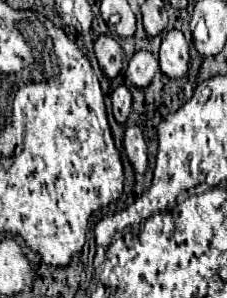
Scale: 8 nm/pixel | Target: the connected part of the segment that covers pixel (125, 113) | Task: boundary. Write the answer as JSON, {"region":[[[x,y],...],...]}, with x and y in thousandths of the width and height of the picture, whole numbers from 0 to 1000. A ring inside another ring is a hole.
{"region":[[[524,285],[498,319],[498,386],[515,399],[515,413],[551,413],[559,393],[568,393],[568,372],[577,372],[577,312],[551,285]]]}

